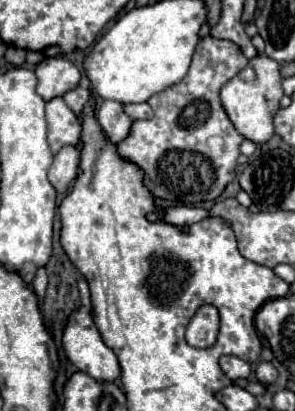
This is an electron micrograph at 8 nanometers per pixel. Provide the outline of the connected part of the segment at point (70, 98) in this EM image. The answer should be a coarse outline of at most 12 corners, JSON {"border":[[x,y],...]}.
{"border":[[75,88],[63,96],[75,116],[89,102],[89,90]]}

